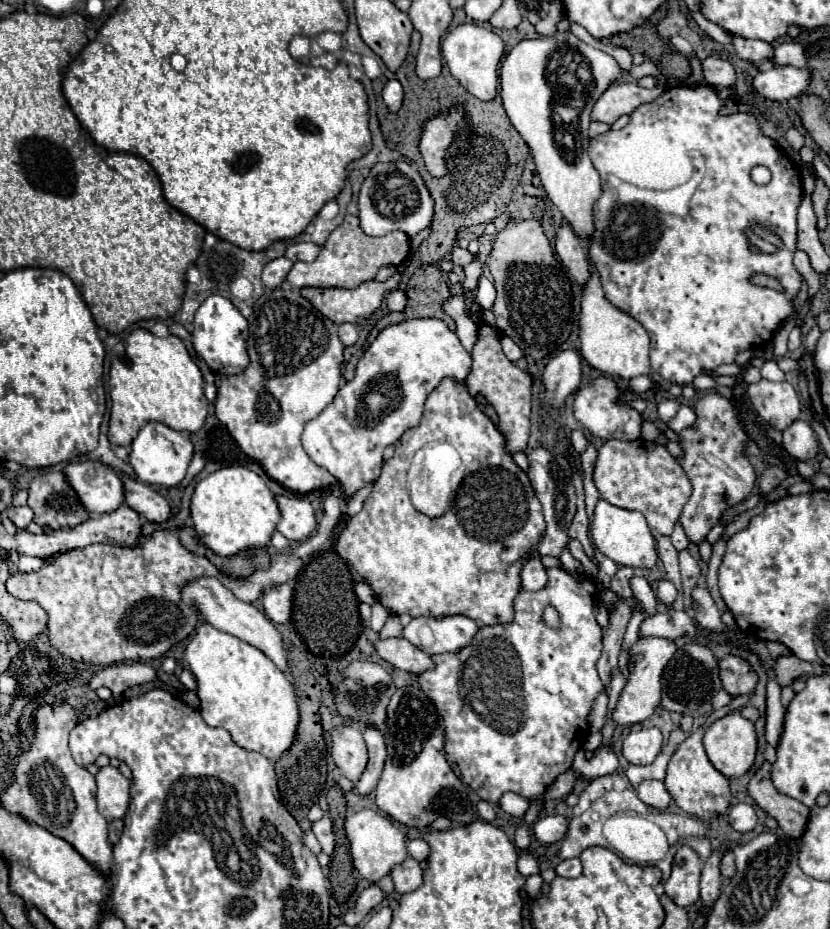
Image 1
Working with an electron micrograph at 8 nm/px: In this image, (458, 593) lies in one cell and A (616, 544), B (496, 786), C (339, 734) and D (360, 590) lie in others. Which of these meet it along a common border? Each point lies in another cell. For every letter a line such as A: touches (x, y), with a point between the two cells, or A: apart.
A: apart
B: touches (513, 615)
C: apart
D: touches (369, 584)

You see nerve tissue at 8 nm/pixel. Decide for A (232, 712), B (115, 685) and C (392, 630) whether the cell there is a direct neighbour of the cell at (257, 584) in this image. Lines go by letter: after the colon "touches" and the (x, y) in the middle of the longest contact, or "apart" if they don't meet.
A: touches (196, 628)
B: touches (126, 661)
C: apart

